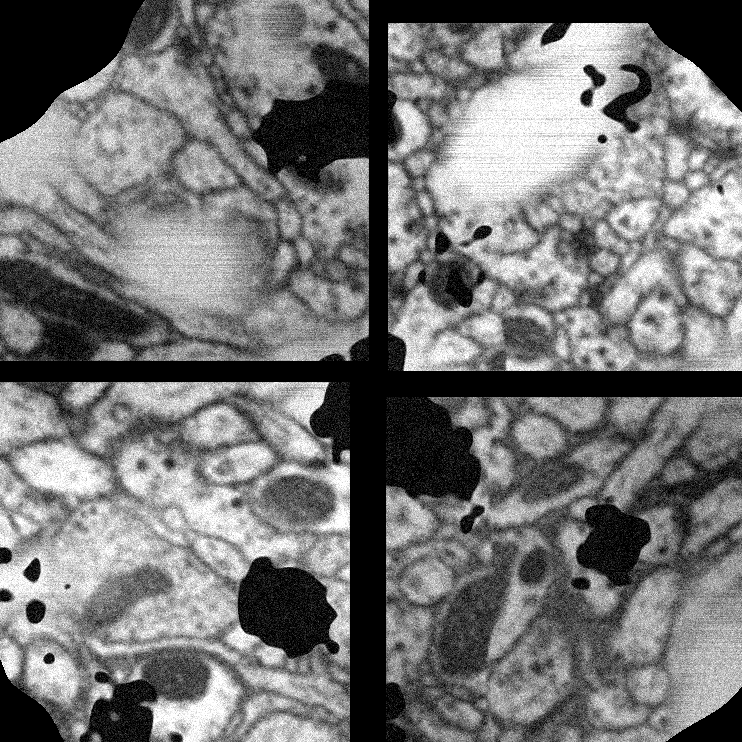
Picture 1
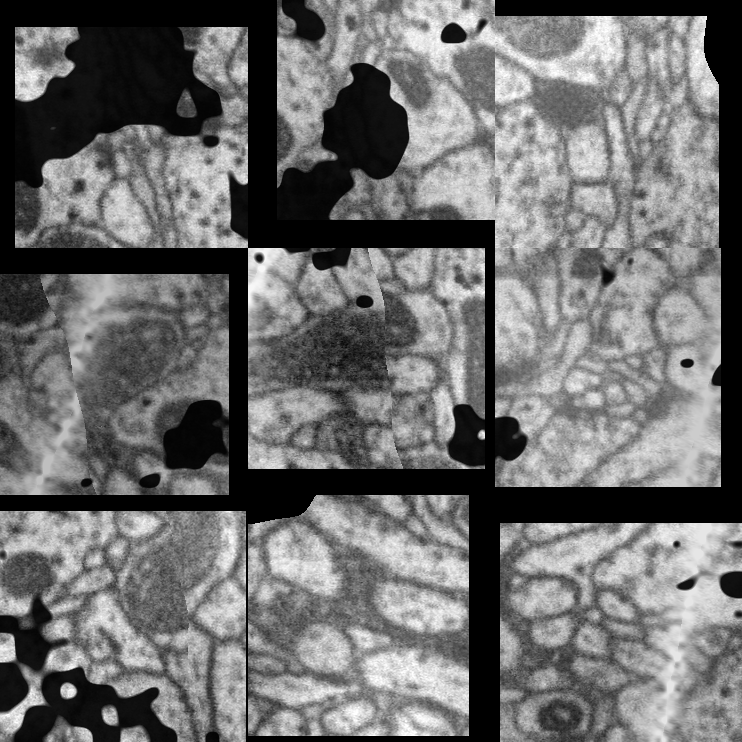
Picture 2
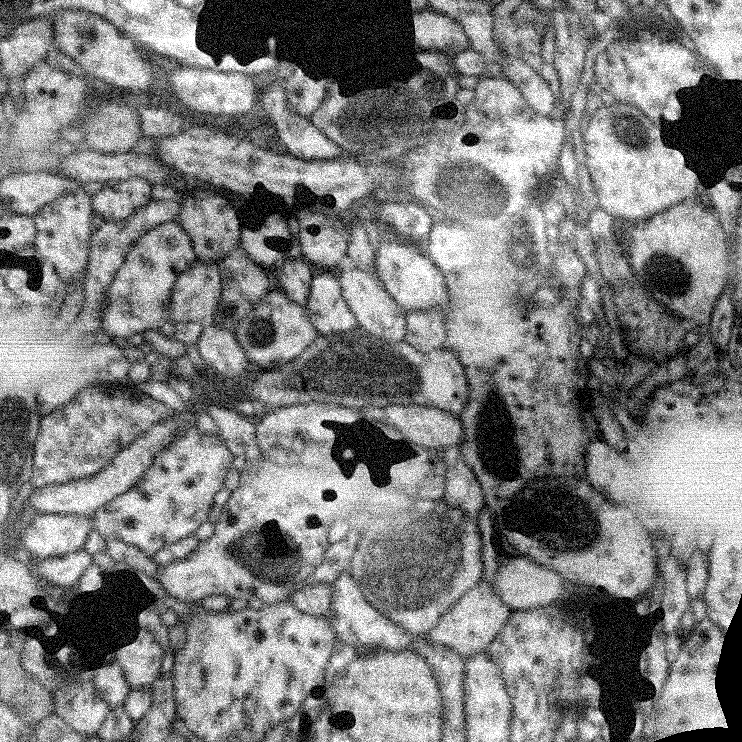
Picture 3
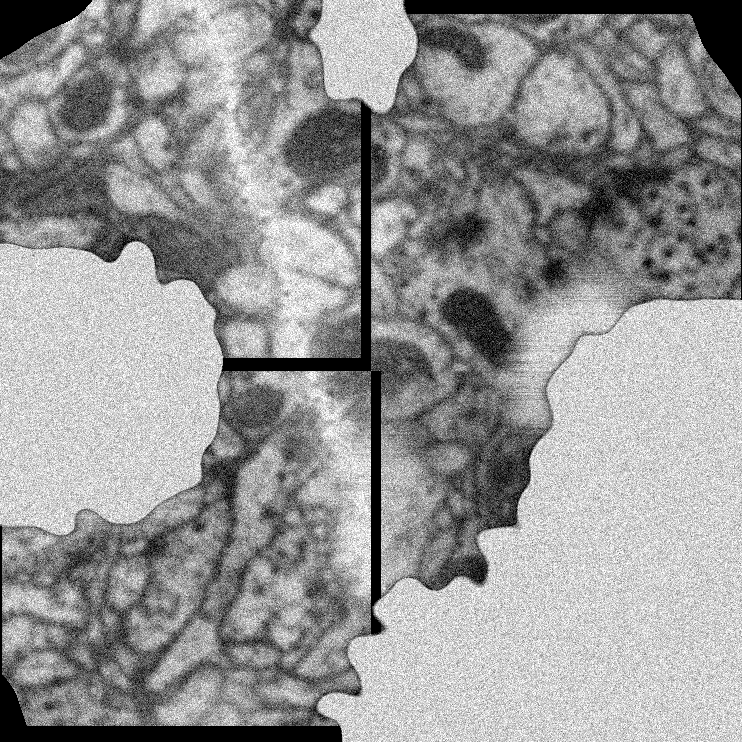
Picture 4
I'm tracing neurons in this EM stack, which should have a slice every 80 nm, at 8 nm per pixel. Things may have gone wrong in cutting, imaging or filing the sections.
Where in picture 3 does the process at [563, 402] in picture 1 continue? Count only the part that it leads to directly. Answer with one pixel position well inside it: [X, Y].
[206, 215]

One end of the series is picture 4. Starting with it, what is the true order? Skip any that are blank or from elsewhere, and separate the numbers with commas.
4, 2, 3, 1

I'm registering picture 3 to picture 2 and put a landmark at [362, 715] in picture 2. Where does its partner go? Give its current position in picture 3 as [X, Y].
[142, 198]

